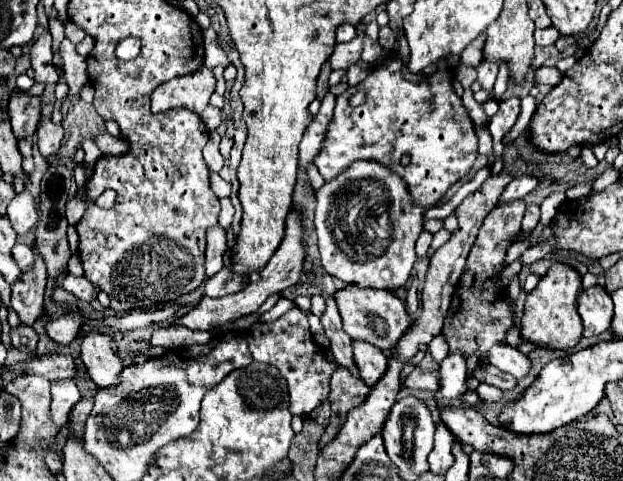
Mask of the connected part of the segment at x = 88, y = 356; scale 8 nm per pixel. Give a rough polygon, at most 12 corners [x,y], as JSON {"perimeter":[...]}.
{"perimeter":[[110,336],[82,340],[88,378],[102,390],[116,386],[124,370]]}

